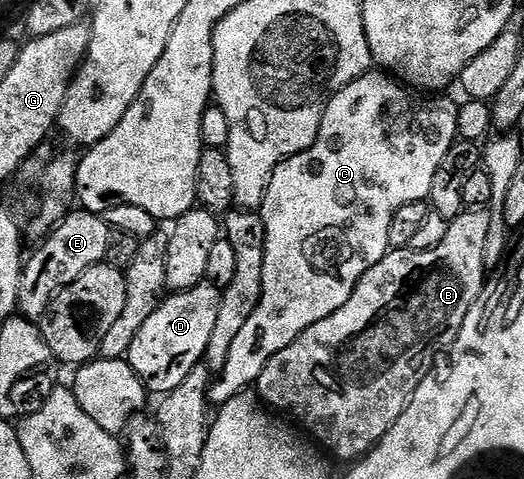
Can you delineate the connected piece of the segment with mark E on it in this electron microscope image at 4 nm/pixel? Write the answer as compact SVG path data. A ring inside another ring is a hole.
M75 208L66 214L49 233L34 254L25 258L18 284L18 308L21 316L35 323L41 322L48 311L50 300L64 287L76 283L88 267L105 262L108 255L111 228L105 216L89 213L87 209Z

